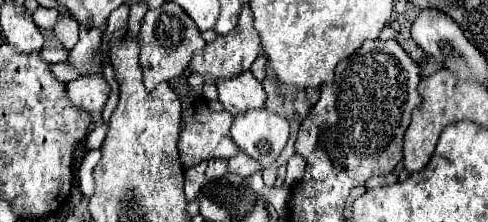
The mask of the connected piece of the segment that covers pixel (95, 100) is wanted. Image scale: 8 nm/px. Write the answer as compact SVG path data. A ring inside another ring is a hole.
M78 77L66 83L66 91L72 103L80 103L90 115L102 113L108 99L108 83L104 77Z

